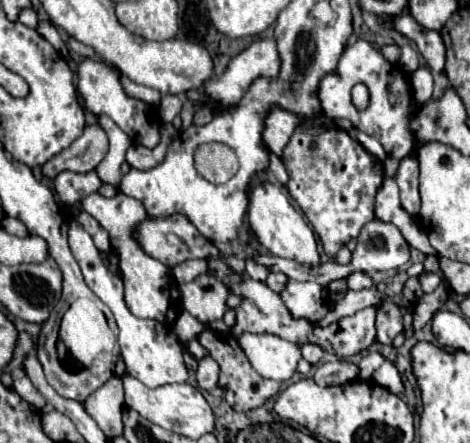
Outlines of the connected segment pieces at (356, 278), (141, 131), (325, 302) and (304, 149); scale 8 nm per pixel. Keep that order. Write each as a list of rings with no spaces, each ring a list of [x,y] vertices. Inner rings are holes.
[[[356,271],[356,273],[348,275],[346,281],[348,281],[348,289],[354,289],[354,291],[366,289],[366,287],[372,287],[372,285],[374,285],[374,281],[370,279],[370,275],[366,275],[366,273],[362,273],[362,271]]]
[[[84,59],[80,65],[78,65],[78,91],[80,95],[84,97],[84,105],[94,113],[94,115],[108,115],[116,121],[116,125],[134,141],[134,143],[140,143],[144,147],[156,147],[160,137],[158,137],[158,117],[154,113],[154,127],[150,125],[144,125],[144,119],[148,117],[148,111],[150,107],[140,101],[140,99],[134,99],[130,95],[126,95],[122,83],[120,83],[120,75],[118,71],[114,71],[112,67],[108,67],[106,63],[102,61],[94,61],[94,59]]]
[[[290,279],[286,289],[280,293],[286,307],[294,319],[308,319],[318,323],[330,311],[330,293],[326,299],[326,287],[314,281],[294,281]]]
[[[300,125],[292,133],[282,153],[288,171],[288,193],[300,205],[314,233],[320,237],[324,253],[332,259],[360,229],[374,219],[374,197],[384,181],[382,161],[370,155],[344,129]]]

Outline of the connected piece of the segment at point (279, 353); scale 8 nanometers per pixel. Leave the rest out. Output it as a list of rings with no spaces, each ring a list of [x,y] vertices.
[[[242,333],[238,337],[238,343],[248,355],[248,361],[256,369],[256,373],[266,379],[288,381],[302,357],[298,345],[268,333]]]

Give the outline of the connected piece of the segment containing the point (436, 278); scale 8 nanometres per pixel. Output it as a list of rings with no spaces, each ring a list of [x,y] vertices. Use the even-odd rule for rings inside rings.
[[[441,269],[438,270],[438,273],[422,272],[419,279],[423,292],[433,292],[436,287],[438,287],[438,283],[441,283],[443,278],[444,274],[442,273]]]

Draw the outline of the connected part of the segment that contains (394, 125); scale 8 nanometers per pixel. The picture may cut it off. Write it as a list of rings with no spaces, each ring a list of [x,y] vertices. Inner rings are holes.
[[[358,39],[352,45],[346,45],[344,53],[340,55],[336,73],[322,77],[318,85],[318,99],[322,105],[322,113],[326,117],[352,121],[358,131],[364,131],[376,137],[390,157],[402,159],[410,155],[414,149],[414,137],[408,129],[410,111],[412,111],[412,91],[410,91],[408,77],[402,71],[398,71],[390,61],[388,63],[386,61],[388,59],[384,59],[384,55],[364,39]],[[356,83],[364,83],[370,91],[370,101],[366,109],[356,109],[352,105],[350,93]]]

